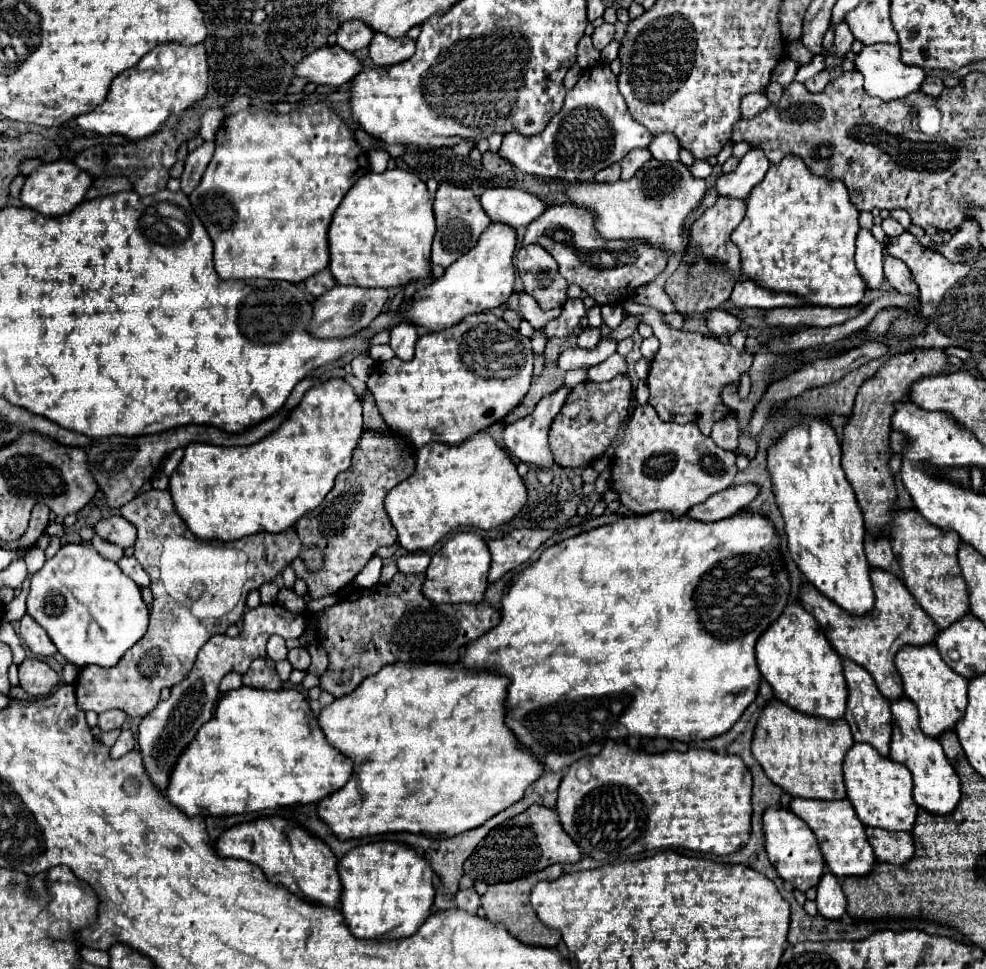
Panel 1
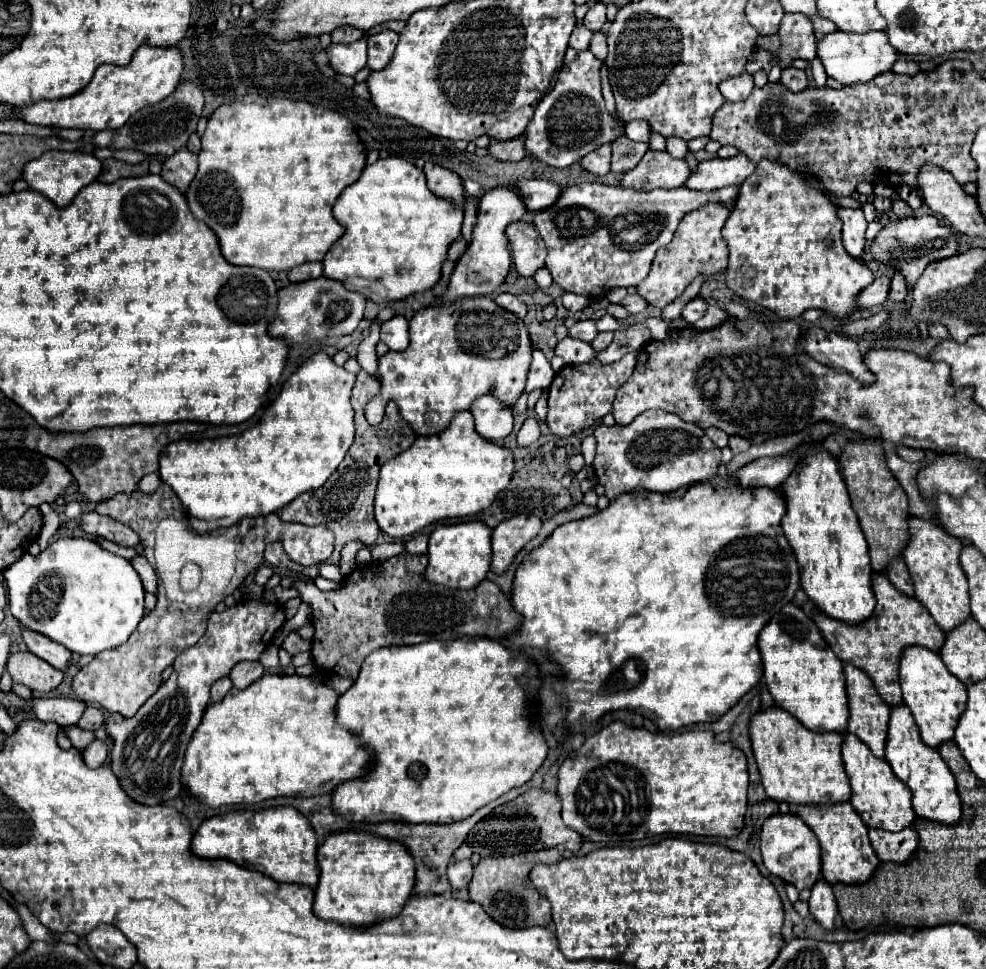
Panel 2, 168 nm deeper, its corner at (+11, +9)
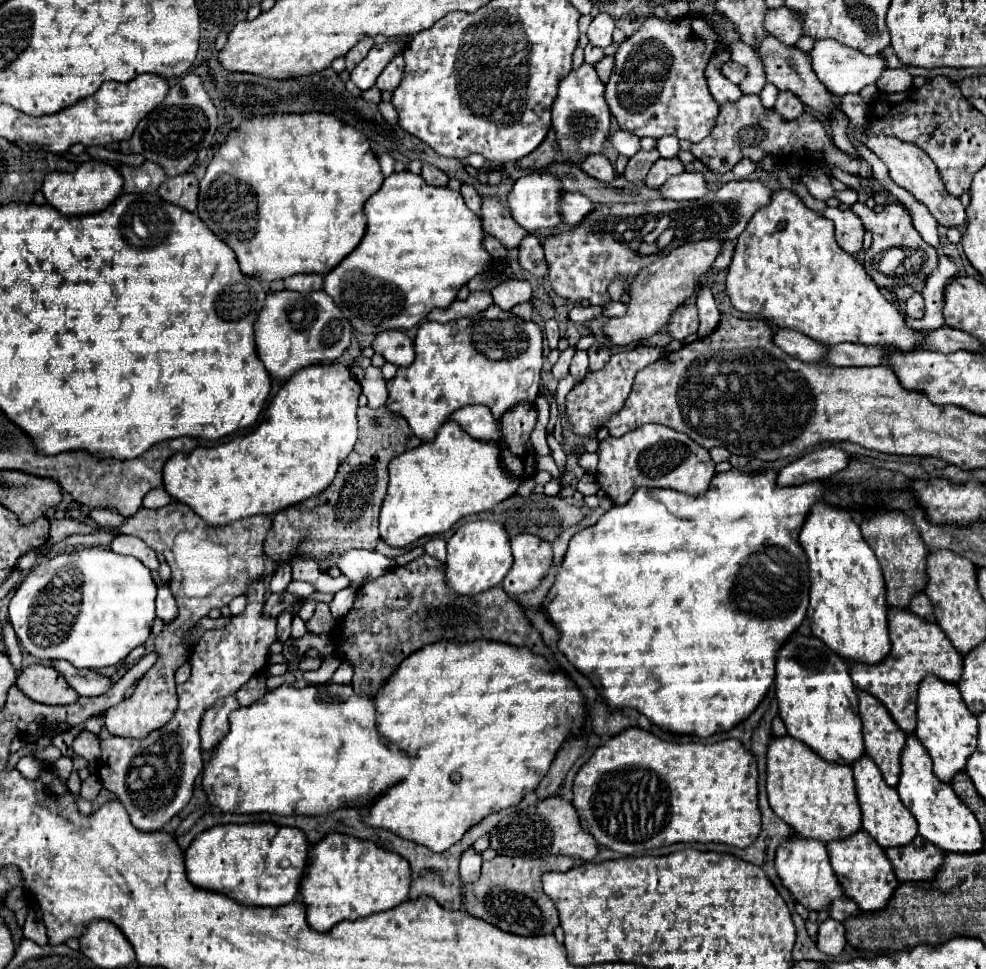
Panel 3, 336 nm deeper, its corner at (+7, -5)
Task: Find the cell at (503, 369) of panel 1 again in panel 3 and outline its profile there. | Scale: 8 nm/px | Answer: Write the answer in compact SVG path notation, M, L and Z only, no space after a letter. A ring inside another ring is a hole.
M496 304L470 318L458 318L446 324L424 322L414 340L416 360L408 368L398 368L396 376L388 380L388 410L408 420L414 434L422 442L436 438L440 426L460 408L468 404L484 404L496 418L520 402L534 402L540 390L542 370L542 332L534 322L524 322L512 312L500 310Z

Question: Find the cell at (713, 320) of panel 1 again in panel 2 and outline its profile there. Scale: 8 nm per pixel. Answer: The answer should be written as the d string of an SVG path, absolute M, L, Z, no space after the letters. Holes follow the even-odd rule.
M694 298L694 300L690 300L690 302L684 306L682 318L684 318L686 322L694 324L698 318L702 318L702 314L706 312L706 308L708 308L708 304L706 304L702 298Z

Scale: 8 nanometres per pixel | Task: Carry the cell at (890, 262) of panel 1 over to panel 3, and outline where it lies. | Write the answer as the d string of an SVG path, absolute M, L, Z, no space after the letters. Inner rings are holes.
M912 294L906 300L906 314L915 319L921 319L925 314L925 302L922 294Z

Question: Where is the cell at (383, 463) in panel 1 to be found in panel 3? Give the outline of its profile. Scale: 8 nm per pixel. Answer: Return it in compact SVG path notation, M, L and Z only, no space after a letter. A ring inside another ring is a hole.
M368 406L358 408L358 442L350 456L340 464L340 470L332 482L332 486L308 502L300 502L300 506L292 506L280 512L280 522L274 522L266 542L264 554L282 564L296 558L312 558L314 562L326 562L326 550L336 550L338 556L346 554L352 548L376 550L380 540L378 536L378 514L386 496L388 486L388 464L392 458L420 446L420 438L412 434L406 418L400 414L392 414L386 408L372 410ZM378 420L378 426L372 422ZM282 540L290 544L290 552L284 552L280 546L286 546Z

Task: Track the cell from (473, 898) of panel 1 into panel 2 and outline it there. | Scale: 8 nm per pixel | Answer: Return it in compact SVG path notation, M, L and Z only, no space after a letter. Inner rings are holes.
M466 858L466 860L452 860L448 864L448 878L450 878L450 884L452 888L464 888L470 878L472 878L472 860Z

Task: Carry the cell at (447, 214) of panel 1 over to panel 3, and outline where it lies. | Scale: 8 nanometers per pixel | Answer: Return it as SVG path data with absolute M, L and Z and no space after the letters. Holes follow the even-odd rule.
M422 164L422 178L432 186L448 188L448 176L442 170L438 170L436 166L432 166L432 164Z

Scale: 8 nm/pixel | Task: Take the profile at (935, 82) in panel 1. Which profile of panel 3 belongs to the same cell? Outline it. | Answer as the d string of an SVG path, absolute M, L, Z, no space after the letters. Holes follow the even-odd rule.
M898 68L898 70L886 70L880 80L876 82L880 92L904 92L912 86L912 76L906 68Z

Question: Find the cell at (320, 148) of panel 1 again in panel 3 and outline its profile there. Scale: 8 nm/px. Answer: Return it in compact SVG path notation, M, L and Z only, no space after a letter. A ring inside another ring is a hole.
M270 114L242 120L220 144L200 182L198 218L226 242L246 276L284 280L294 274L326 276L364 236L362 206L384 182L364 134L330 114Z

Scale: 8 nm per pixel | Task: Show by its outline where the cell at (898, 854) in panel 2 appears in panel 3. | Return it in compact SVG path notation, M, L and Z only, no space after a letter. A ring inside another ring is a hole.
M916 836L906 846L888 848L886 856L892 862L894 874L900 882L932 880L942 864L942 850L922 836Z

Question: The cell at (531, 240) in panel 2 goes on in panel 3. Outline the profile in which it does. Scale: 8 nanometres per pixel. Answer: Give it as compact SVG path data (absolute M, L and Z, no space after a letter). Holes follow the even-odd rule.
M484 198L480 218L482 218L484 230L490 232L494 238L498 238L506 250L518 248L520 242L528 236L528 232L512 220L508 208L500 204L496 198Z

